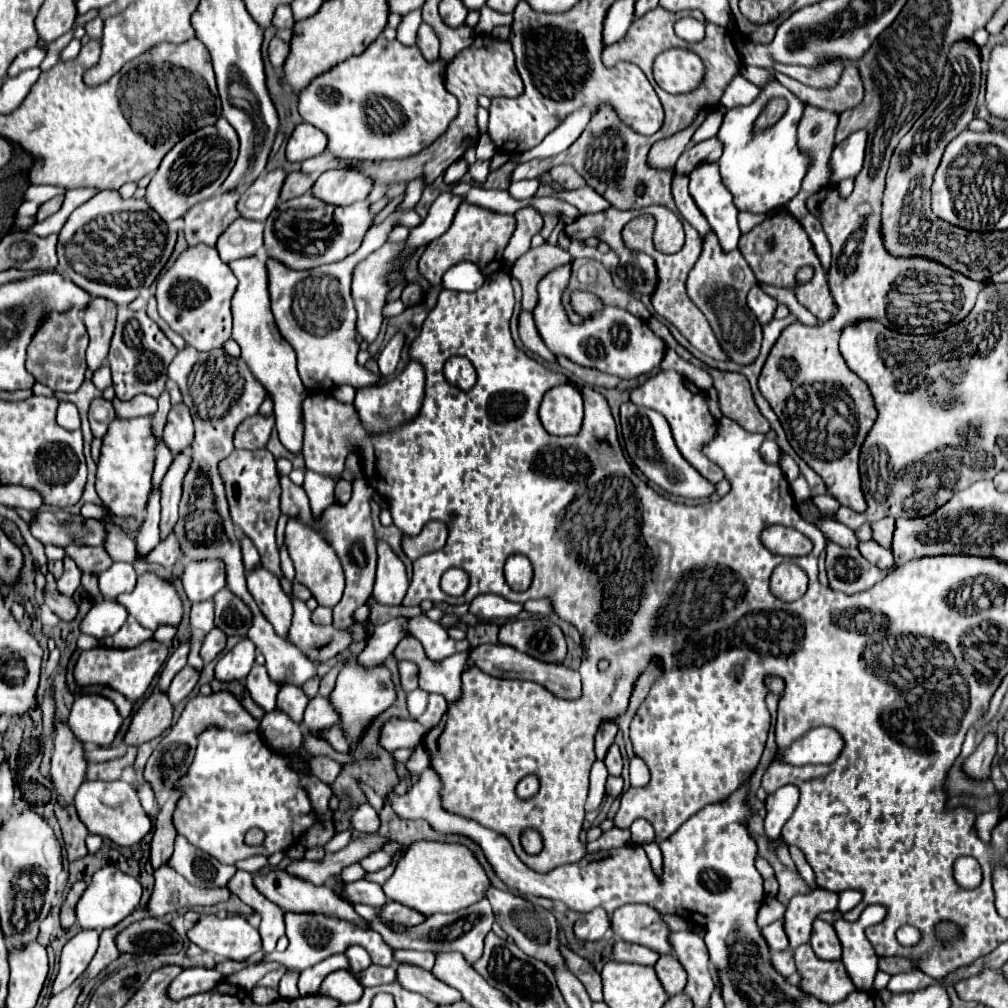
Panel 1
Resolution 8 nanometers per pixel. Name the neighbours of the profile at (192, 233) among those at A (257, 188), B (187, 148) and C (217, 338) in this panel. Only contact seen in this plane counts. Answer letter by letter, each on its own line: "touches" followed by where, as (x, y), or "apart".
A: touches (236, 205)
B: touches (200, 201)
C: touches (202, 243)

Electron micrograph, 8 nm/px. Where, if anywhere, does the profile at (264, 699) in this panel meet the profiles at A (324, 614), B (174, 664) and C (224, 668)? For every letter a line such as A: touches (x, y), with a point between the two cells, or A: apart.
A: apart
B: apart
C: touches (248, 672)

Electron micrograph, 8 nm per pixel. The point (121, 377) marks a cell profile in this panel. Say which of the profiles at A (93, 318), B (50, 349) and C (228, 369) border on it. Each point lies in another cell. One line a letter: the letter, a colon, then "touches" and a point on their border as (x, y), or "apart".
A: touches (112, 335)
B: apart
C: touches (169, 365)

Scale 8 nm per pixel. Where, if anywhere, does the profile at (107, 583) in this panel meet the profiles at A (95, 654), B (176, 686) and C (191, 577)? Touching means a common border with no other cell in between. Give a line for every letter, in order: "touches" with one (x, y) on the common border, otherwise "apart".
A: apart
B: apart
C: apart

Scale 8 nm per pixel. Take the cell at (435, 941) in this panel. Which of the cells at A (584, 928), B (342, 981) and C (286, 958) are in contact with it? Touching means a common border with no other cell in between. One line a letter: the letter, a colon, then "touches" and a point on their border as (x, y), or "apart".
A: apart
B: apart
C: touches (381, 937)

